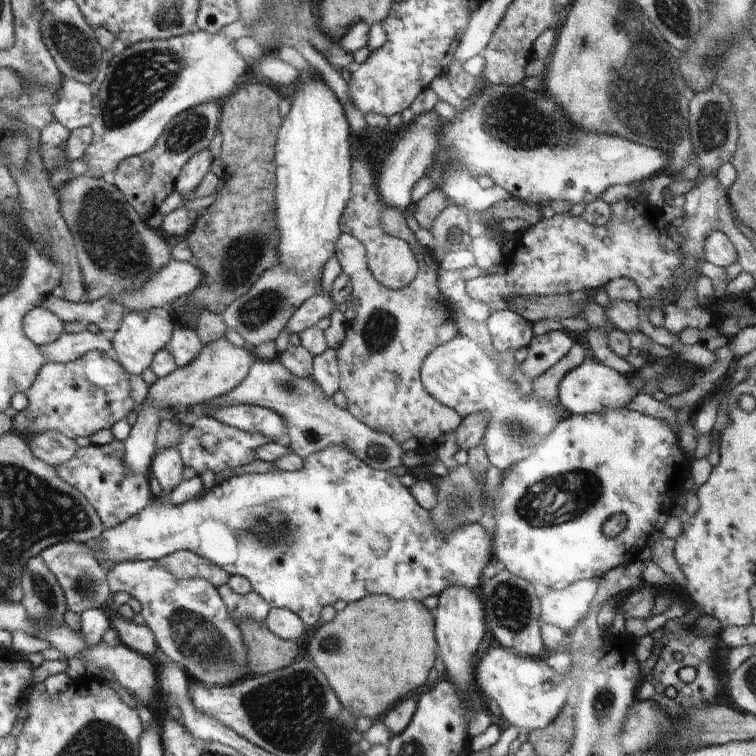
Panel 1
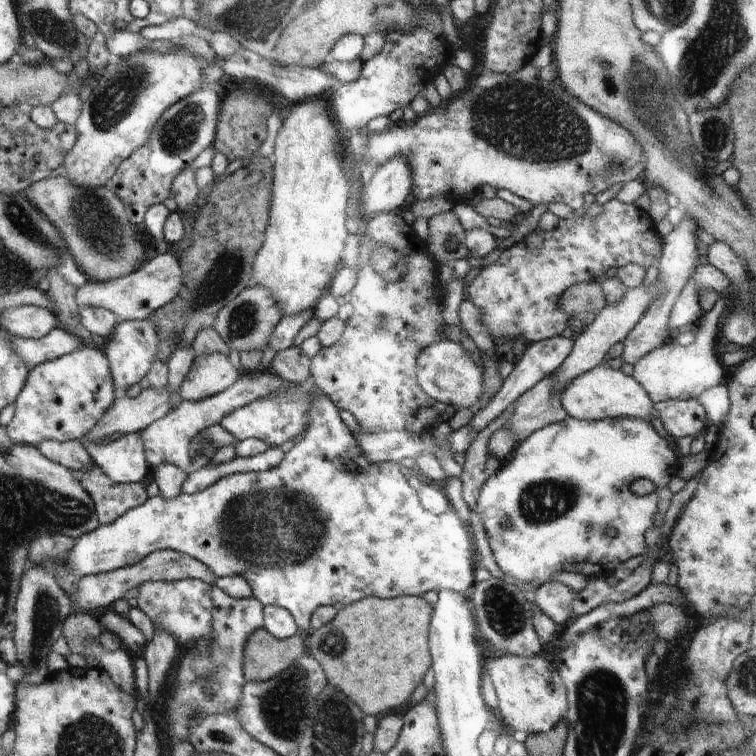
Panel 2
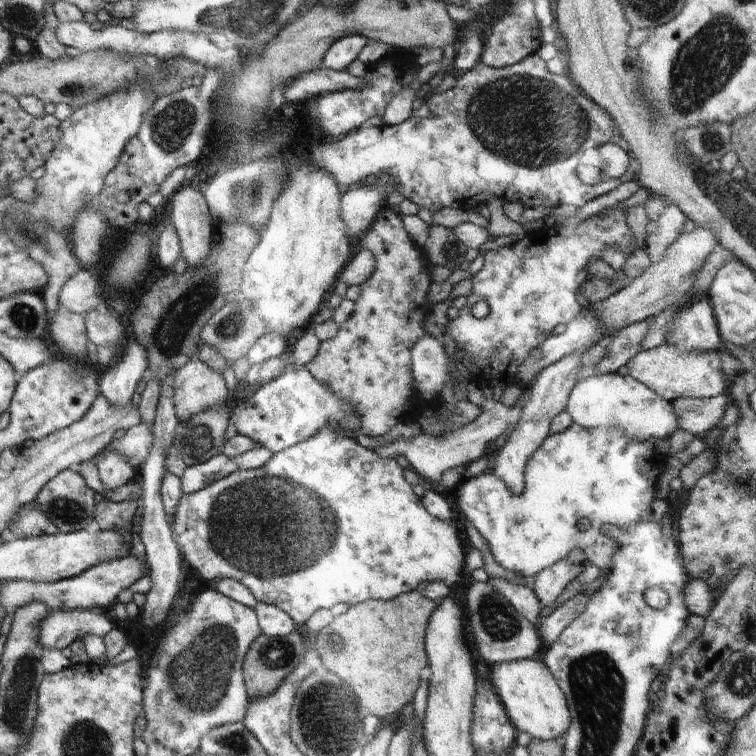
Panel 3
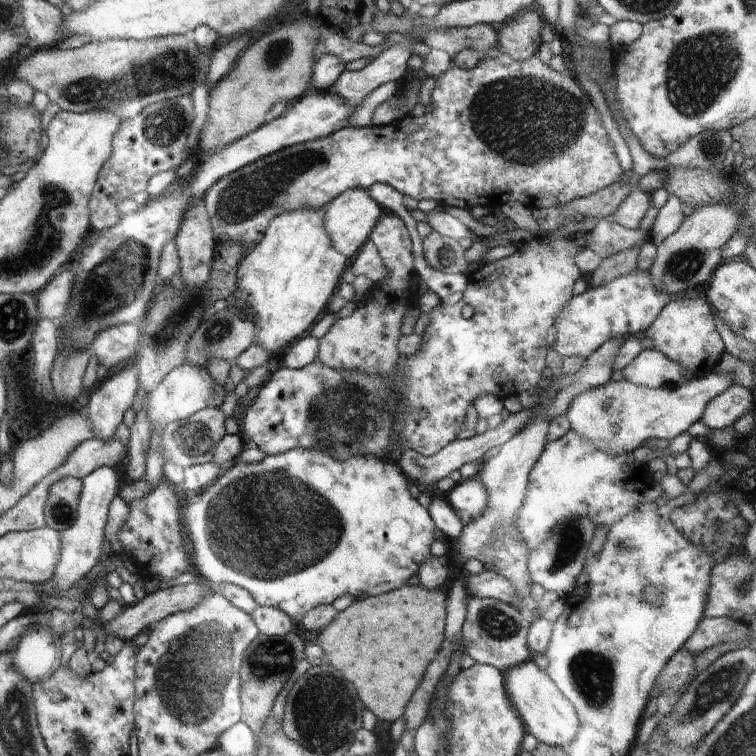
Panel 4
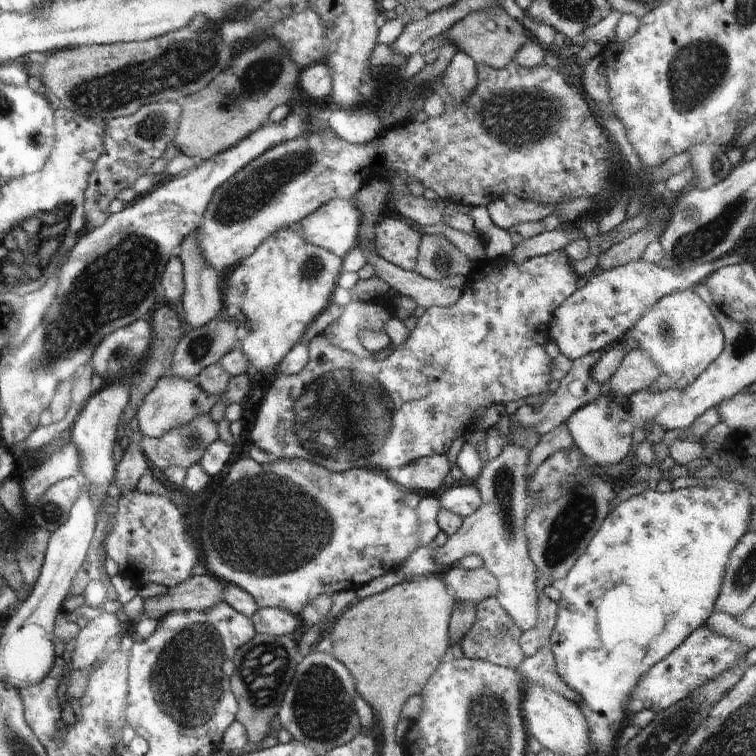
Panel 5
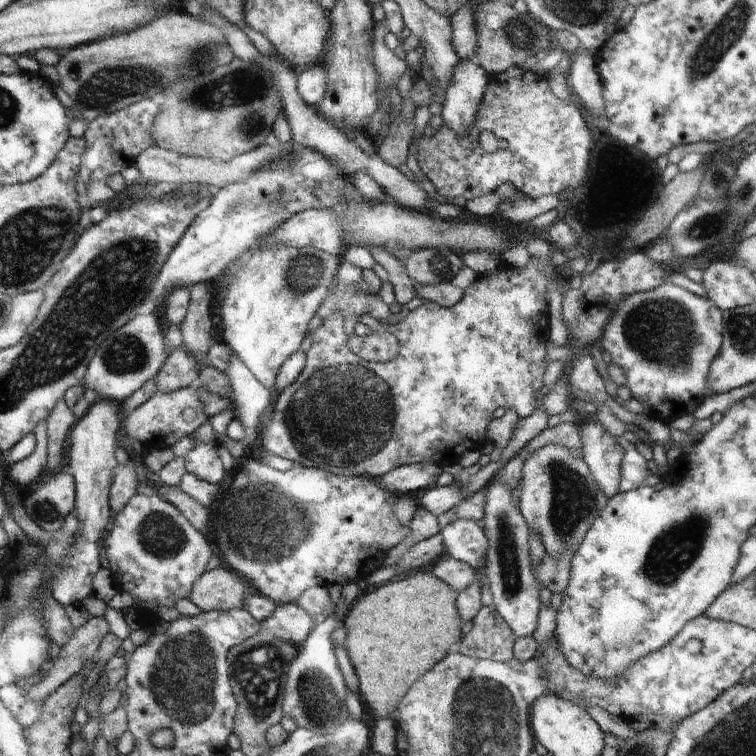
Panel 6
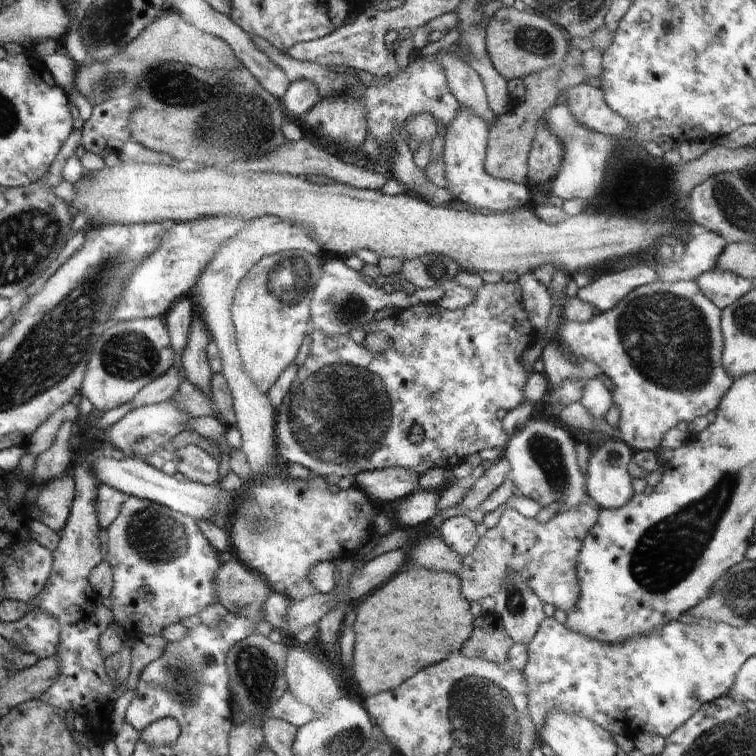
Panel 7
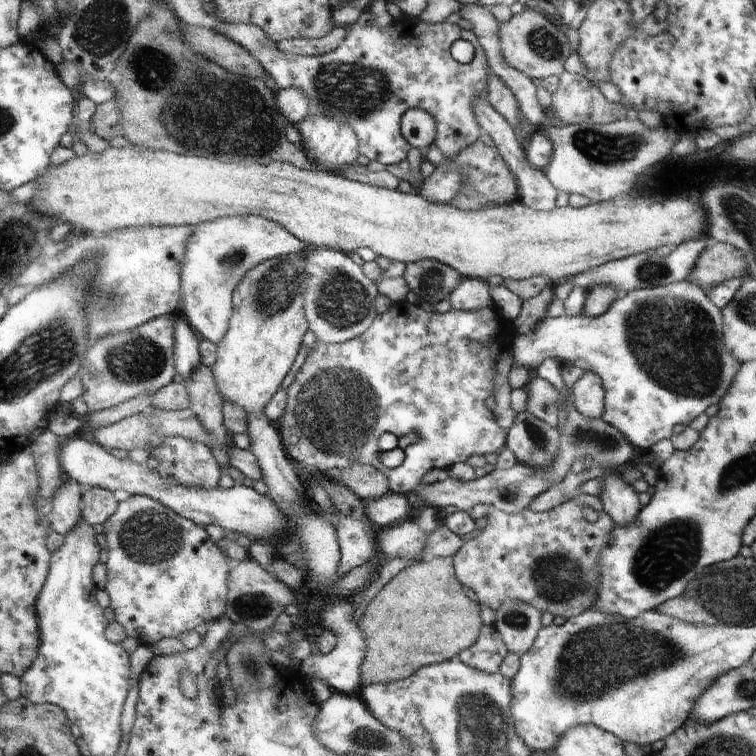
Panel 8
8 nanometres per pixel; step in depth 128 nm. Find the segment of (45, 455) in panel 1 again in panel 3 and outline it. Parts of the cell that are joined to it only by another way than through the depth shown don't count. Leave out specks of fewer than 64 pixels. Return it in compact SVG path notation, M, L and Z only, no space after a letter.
M82 462L80 464L80 474L85 478L90 489L108 501L138 501L143 494L142 486L138 479L129 481L127 484L116 488L115 490L107 490L105 485L99 482L99 474L96 472L94 462Z

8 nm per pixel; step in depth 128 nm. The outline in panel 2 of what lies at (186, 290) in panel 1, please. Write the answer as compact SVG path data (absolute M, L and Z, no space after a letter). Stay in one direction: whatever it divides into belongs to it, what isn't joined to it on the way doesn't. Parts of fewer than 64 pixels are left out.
M159 253L148 259L136 272L130 276L122 276L108 282L94 282L82 279L76 290L78 306L102 307L114 312L118 320L142 320L150 317L153 312L168 304L182 286L182 270L178 257L172 253Z

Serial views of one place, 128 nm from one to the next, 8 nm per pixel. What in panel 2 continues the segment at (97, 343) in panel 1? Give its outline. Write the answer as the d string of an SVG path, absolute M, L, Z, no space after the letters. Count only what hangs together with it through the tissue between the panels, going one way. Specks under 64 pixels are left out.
M61 327L48 332L44 338L12 338L10 344L14 344L14 348L25 358L29 369L77 351L80 347L90 346L80 335L70 333Z

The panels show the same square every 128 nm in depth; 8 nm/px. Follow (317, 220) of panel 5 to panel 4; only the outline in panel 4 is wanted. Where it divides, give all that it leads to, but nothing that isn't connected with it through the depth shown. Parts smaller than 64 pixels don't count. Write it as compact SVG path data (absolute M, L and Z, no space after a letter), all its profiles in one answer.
M360 188L348 189L324 206L326 234L330 236L334 248L346 256L349 261L359 252L362 245L369 238L369 232L372 232L380 218L381 208L382 206L372 199L367 190Z

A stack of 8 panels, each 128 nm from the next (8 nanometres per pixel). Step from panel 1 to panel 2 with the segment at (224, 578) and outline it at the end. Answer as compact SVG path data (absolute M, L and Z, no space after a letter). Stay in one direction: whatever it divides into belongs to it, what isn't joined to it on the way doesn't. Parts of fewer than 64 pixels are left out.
M170 549L157 550L146 556L144 560L138 561L135 565L119 568L112 572L80 577L78 582L74 582L76 590L72 594L72 600L76 602L75 608L77 610L96 610L96 608L106 608L106 606L114 604L116 600L124 598L128 594L128 590L136 588L140 584L148 582L148 580L173 583L186 579L202 580L202 582L209 585L214 585L214 582L218 580L214 576L214 572L210 572L210 568L206 568L205 564L198 562L192 556L174 552Z

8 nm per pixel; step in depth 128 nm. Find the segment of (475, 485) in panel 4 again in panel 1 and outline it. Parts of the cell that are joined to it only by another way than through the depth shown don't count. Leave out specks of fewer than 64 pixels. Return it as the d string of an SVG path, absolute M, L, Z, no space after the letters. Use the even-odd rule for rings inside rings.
M618 408L610 412L598 412L598 414L570 414L564 420L558 423L552 434L546 438L544 444L540 444L530 456L522 458L518 464L510 466L506 472L503 472L500 488L496 491L489 489L487 492L491 509L494 515L495 526L493 527L492 547L494 548L493 557L495 562L502 562L508 572L514 576L520 576L532 586L548 586L550 588L568 586L569 584L581 580L597 580L603 577L609 570L616 566L626 566L632 560L640 558L640 552L652 544L652 535L656 531L660 532L662 526L671 517L670 512L675 504L677 497L684 492L688 479L691 477L692 459L684 452L680 446L678 433L666 420L654 418L634 412L629 408ZM623 515L626 518L626 528L614 538L602 534L603 525L612 516Z

